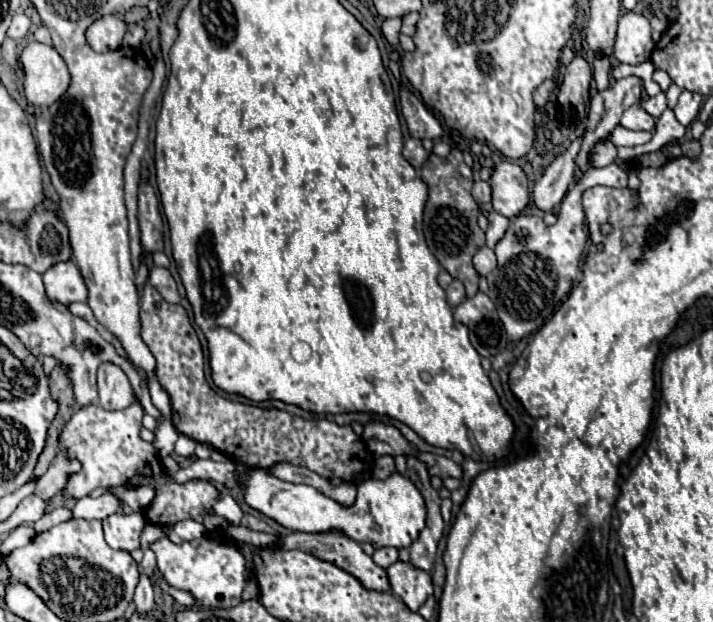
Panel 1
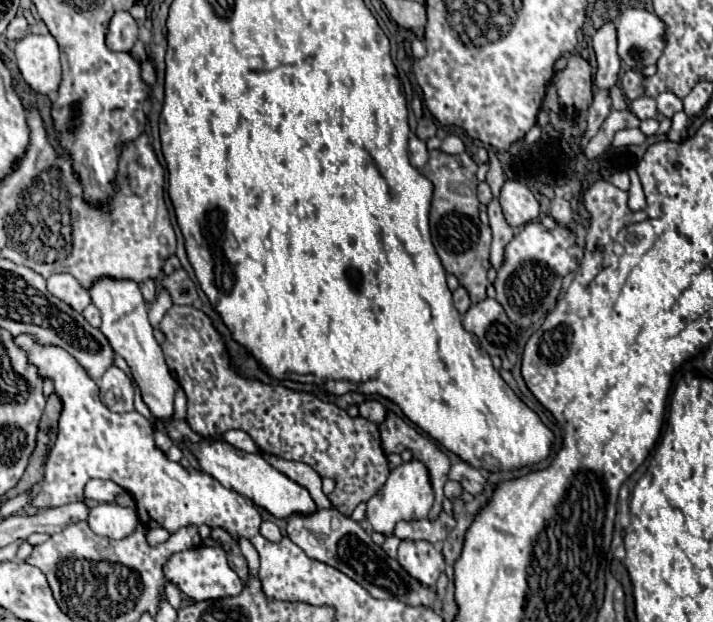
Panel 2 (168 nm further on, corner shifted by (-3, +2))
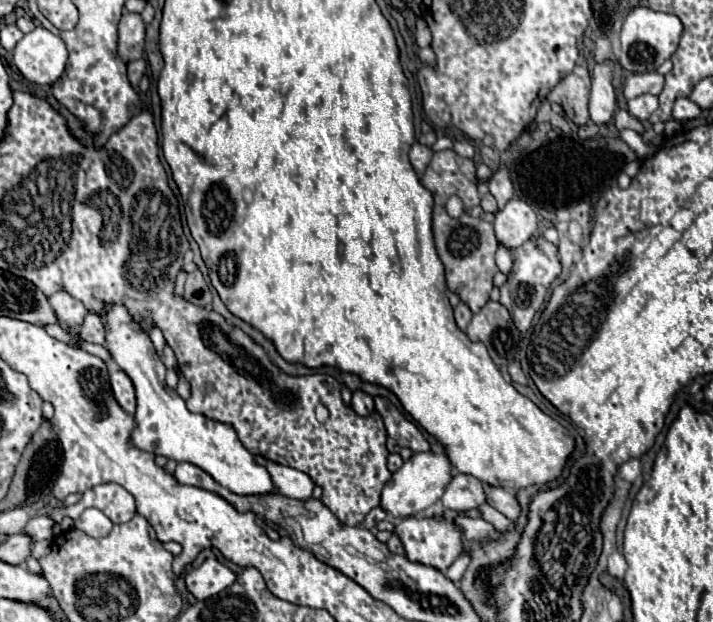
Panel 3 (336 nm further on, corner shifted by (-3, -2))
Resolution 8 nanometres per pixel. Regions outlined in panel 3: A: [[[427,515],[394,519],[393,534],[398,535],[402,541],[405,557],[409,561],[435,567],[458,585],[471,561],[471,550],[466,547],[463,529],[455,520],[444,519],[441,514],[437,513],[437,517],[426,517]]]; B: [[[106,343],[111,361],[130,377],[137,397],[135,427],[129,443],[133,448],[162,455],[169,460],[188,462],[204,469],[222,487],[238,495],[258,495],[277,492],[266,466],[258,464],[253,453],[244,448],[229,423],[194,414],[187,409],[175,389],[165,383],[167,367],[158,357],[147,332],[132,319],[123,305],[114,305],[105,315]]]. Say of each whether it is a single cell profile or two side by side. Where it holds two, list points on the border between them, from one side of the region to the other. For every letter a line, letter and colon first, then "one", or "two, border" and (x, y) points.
A: two, border (466, 547), (454, 560), (443, 572)
B: one

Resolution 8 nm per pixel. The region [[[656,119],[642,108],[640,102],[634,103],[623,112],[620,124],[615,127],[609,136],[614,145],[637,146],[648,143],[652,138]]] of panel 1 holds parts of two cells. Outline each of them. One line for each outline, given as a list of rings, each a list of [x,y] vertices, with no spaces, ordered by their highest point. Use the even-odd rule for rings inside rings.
[[[640,102],[634,103],[632,107],[623,112],[620,120],[620,125],[625,129],[631,129],[631,131],[652,132],[656,125],[655,123],[656,119],[642,108]]]
[[[617,125],[613,132],[609,136],[609,140],[614,145],[620,146],[637,146],[648,143],[652,138],[652,132],[650,131],[631,131],[631,129],[625,129],[622,125]]]

